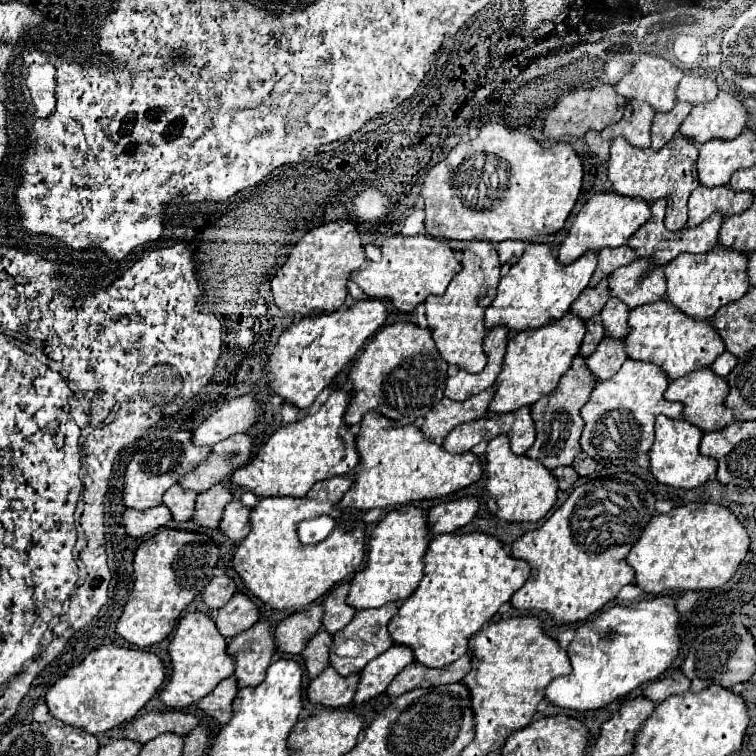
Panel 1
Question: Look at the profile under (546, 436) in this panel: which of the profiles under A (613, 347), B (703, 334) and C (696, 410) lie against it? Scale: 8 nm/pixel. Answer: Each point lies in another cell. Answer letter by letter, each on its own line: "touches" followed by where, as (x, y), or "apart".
A: touches (590, 371)
B: apart
C: apart

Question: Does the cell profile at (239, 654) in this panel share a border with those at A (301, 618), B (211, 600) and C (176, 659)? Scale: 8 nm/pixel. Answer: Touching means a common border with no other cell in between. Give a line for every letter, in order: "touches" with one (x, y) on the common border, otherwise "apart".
A: touches (273, 639)
B: apart
C: touches (231, 657)

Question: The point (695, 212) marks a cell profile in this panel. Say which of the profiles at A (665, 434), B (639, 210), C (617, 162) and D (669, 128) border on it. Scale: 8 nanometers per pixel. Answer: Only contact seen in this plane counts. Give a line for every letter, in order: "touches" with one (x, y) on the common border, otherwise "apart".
A: apart
B: apart
C: touches (687, 206)
D: apart

